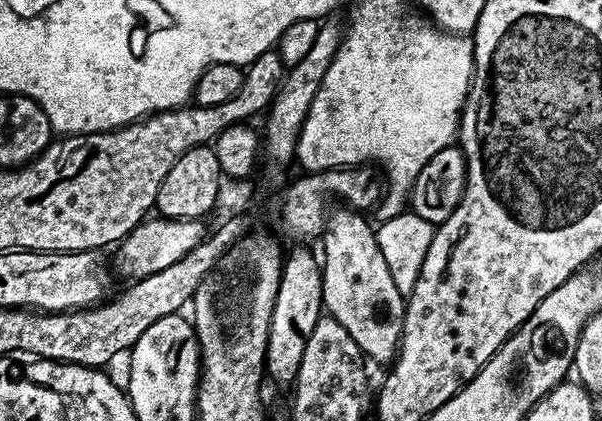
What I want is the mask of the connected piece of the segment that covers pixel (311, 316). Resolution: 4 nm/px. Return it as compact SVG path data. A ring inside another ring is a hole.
M296 246L292 253L287 253L284 269L280 272L280 289L278 298L274 300L274 314L270 316L270 334L266 350L266 376L276 384L291 385L295 381L302 354L306 350L306 342L310 342L310 333L318 326L324 312L322 298L322 264L311 252L311 247Z

